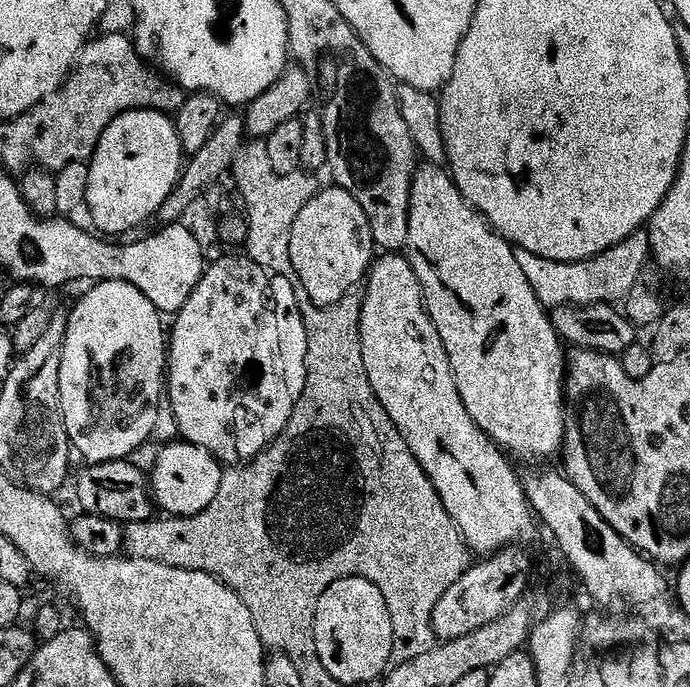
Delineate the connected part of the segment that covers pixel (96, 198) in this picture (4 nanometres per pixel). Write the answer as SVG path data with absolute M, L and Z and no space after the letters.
M124 112L118 118L114 118L106 126L106 130L102 134L102 138L98 142L95 152L90 157L88 169L90 170L90 190L88 191L87 215L92 215L92 220L96 223L95 231L100 234L107 234L109 237L116 238L119 232L128 232L131 228L139 226L143 220L148 220L164 203L169 203L173 188L180 182L182 175L182 160L180 164L180 156L182 157L182 149L180 147L180 139L176 133L176 125L171 115L162 112Z

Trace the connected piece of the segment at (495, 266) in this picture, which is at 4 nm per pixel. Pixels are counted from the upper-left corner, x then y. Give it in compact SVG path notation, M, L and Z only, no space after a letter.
M427 162L421 163L416 169L410 190L410 230L408 231L408 246L406 255L418 282L424 288L424 304L428 308L428 317L434 322L438 334L442 338L442 346L446 346L446 354L450 358L450 366L454 374L454 382L458 386L458 394L462 394L462 402L470 414L470 418L485 434L500 445L509 457L520 460L548 460L559 453L564 447L564 418L566 405L564 403L564 382L566 379L566 351L556 327L552 324L551 315L540 304L538 298L522 274L515 258L516 248L509 244L456 189L456 181L443 167Z

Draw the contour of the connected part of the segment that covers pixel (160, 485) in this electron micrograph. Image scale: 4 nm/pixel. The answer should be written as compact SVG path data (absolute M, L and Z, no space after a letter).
M187 442L168 444L156 456L156 465L150 468L150 491L155 507L172 518L194 516L206 510L218 495L225 469L210 450Z

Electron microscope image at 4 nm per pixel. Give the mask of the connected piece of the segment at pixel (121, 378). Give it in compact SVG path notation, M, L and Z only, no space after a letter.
M105 280L91 285L92 288L68 312L68 329L62 350L62 370L60 371L60 409L64 415L64 425L68 431L71 447L76 448L92 464L105 464L111 460L127 460L152 436L156 423L160 420L160 404L162 408L162 393L166 388L166 365L169 363L168 349L166 347L166 328L160 325L162 313L156 309L154 302L142 294L134 286L121 280Z

